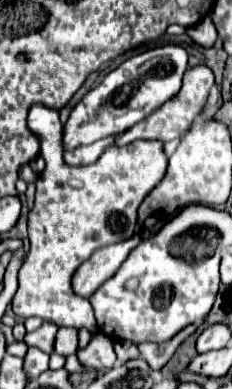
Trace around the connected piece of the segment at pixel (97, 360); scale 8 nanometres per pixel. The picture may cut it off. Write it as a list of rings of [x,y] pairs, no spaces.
[[[96,331],[90,343],[82,351],[78,351],[78,361],[86,369],[110,369],[116,363],[114,339],[104,335],[102,331]]]

